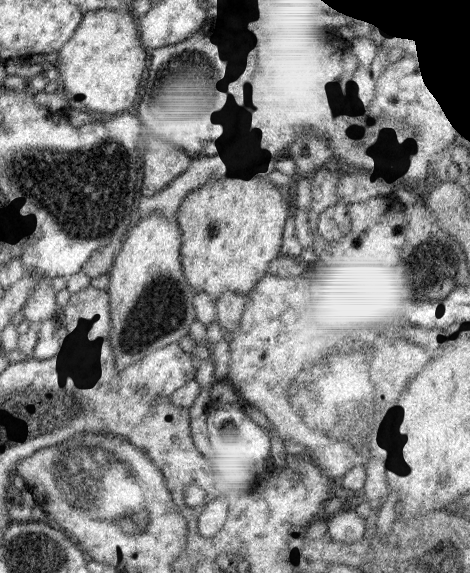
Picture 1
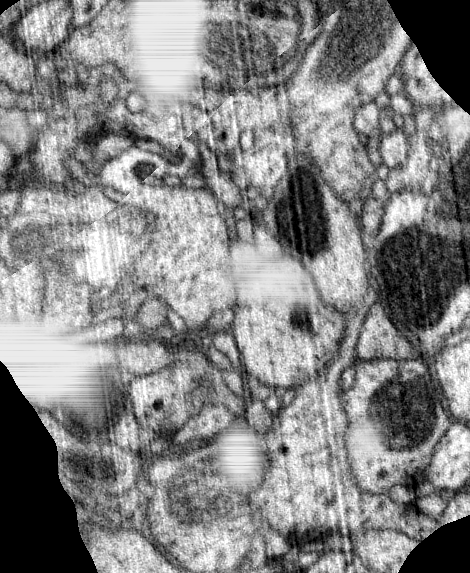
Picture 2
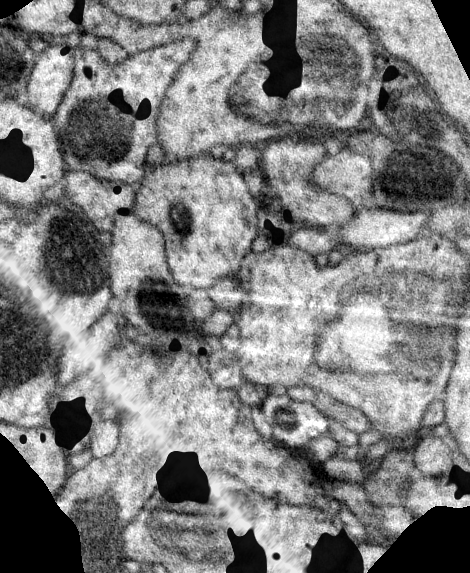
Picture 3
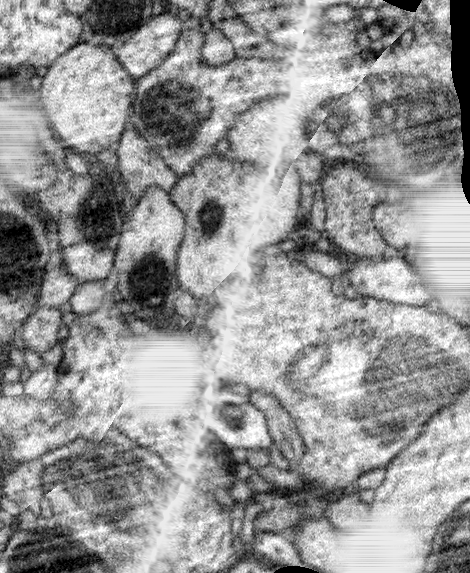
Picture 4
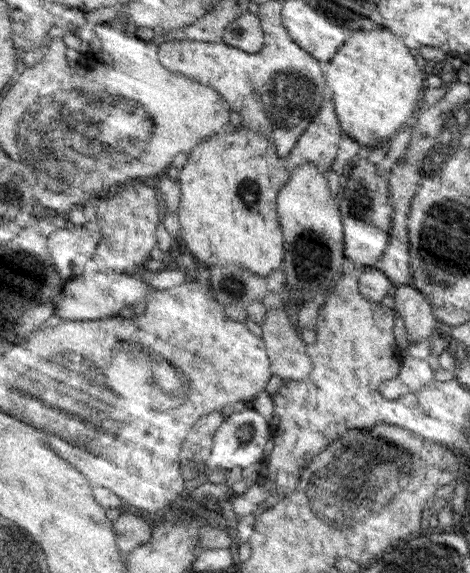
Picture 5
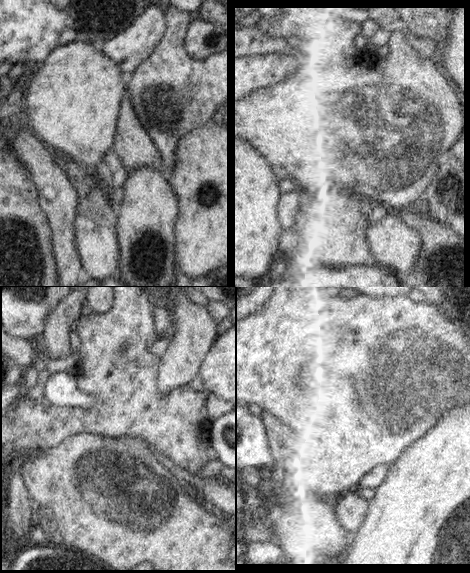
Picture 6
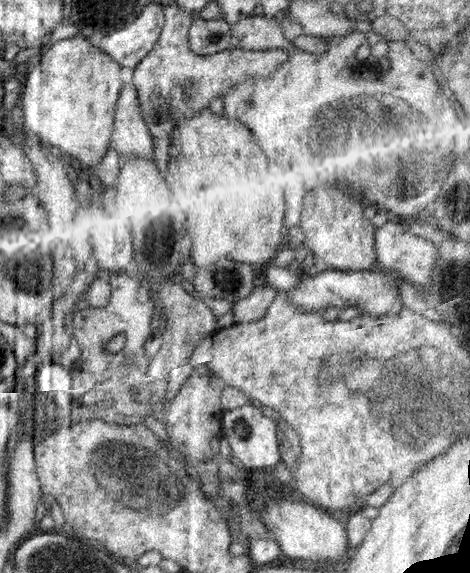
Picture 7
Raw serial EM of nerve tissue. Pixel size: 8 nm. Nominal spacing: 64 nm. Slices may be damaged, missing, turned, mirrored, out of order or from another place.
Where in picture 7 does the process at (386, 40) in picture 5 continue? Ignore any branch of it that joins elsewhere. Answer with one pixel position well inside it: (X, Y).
(70, 100)

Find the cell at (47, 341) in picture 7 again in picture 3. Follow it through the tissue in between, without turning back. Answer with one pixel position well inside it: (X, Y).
(83, 392)

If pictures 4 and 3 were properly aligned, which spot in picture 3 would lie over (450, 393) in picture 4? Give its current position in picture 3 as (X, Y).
(469, 304)

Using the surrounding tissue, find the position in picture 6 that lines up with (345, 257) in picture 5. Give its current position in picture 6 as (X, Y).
(114, 267)

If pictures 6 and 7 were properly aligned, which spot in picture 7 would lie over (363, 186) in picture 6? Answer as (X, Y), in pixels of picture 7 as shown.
(372, 192)

